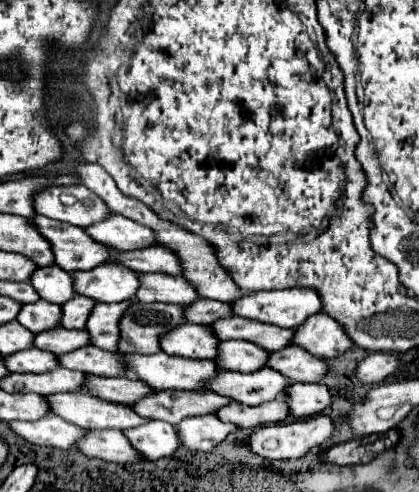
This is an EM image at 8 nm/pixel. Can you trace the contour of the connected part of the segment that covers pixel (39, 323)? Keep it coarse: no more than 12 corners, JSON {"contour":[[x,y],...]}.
{"contour":[[23,305],[17,321],[33,333],[61,327],[61,305]]}

